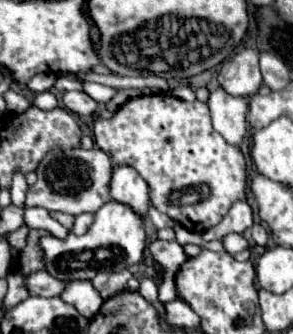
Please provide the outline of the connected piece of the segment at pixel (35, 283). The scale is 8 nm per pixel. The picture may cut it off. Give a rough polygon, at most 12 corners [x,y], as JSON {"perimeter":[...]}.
{"perimeter":[[43,271],[23,275],[31,295],[57,297],[67,285]]}

